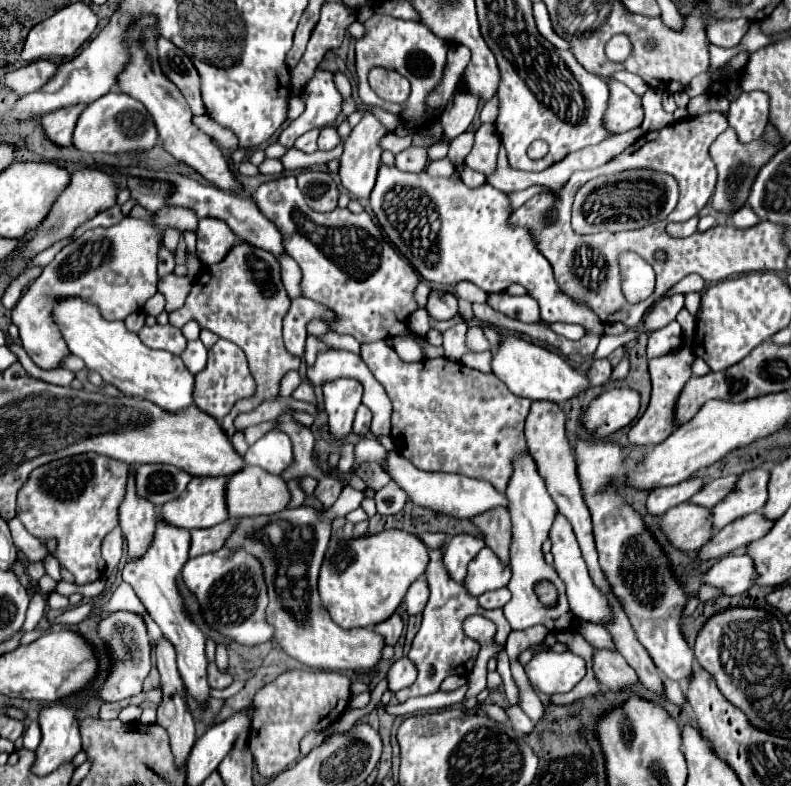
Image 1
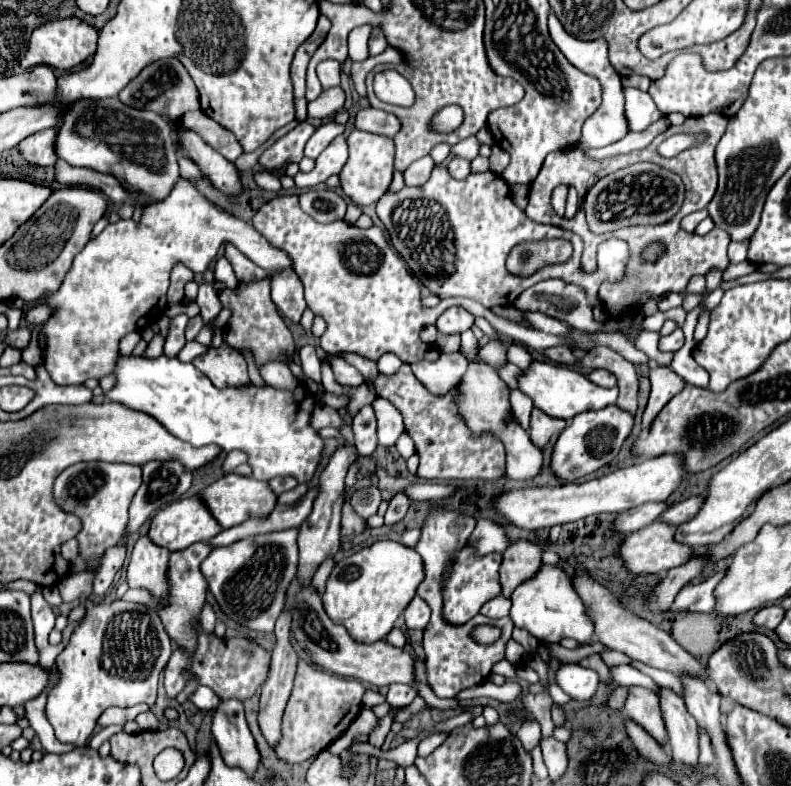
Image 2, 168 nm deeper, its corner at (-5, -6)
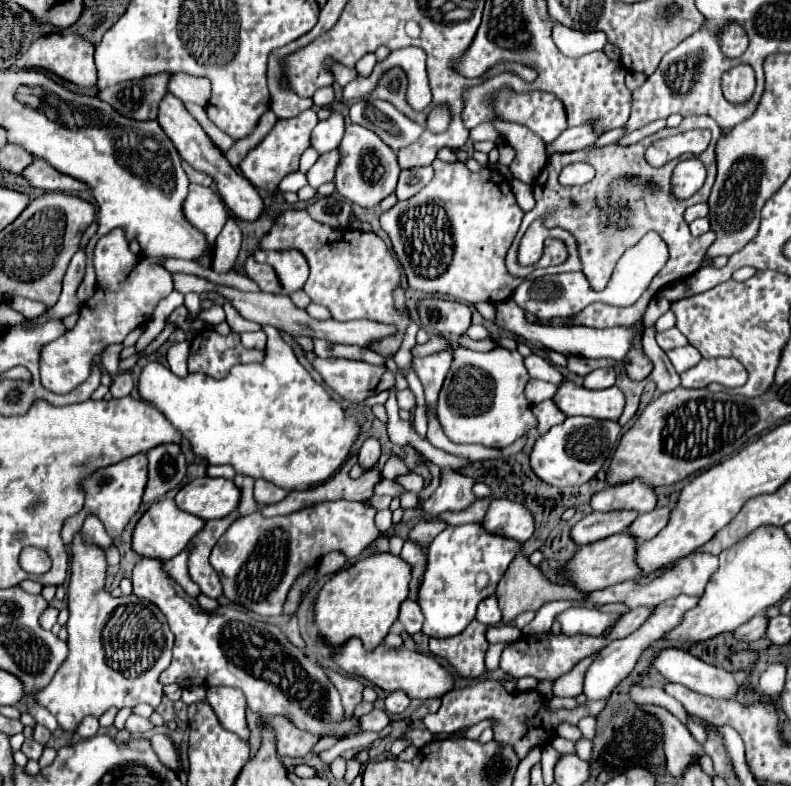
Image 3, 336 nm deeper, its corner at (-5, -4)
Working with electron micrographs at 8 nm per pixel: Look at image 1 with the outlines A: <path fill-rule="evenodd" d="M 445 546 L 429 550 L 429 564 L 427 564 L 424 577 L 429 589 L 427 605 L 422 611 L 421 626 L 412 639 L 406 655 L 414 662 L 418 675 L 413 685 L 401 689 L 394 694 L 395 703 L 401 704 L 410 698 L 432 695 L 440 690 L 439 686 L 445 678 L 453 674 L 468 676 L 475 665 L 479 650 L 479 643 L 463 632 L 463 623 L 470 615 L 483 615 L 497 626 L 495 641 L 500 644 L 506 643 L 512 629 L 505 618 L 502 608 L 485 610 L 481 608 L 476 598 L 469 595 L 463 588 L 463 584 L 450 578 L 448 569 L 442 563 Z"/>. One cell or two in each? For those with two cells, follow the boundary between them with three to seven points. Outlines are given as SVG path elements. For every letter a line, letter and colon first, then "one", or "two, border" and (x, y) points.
A: one

